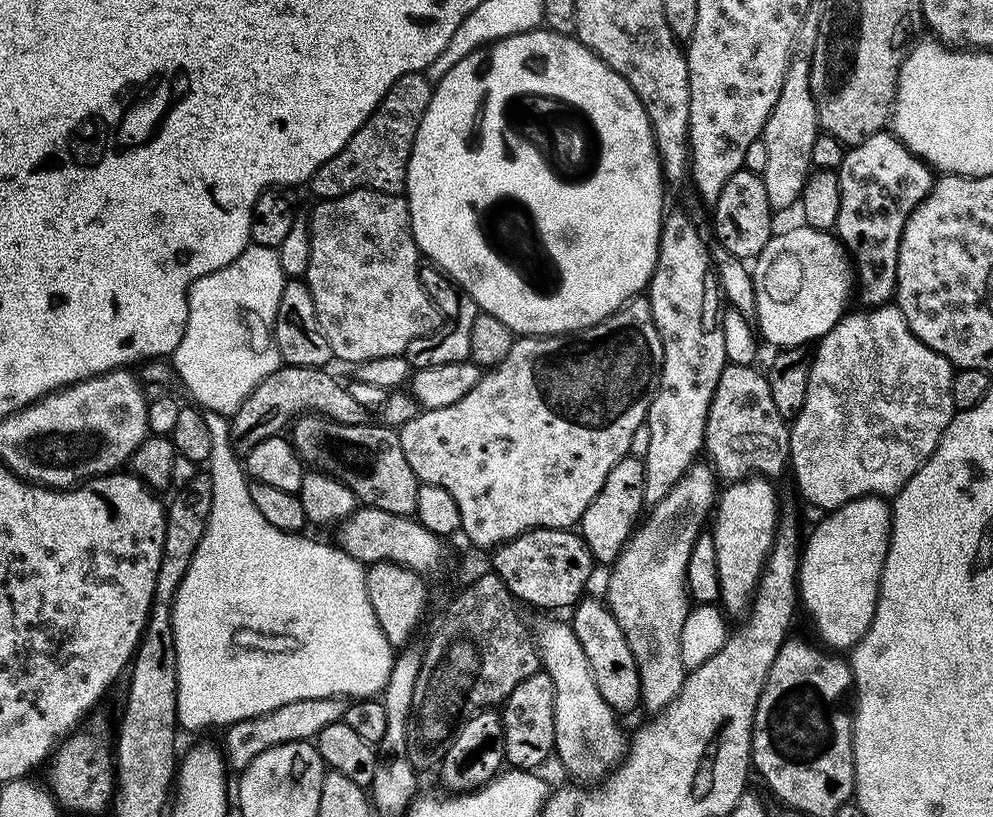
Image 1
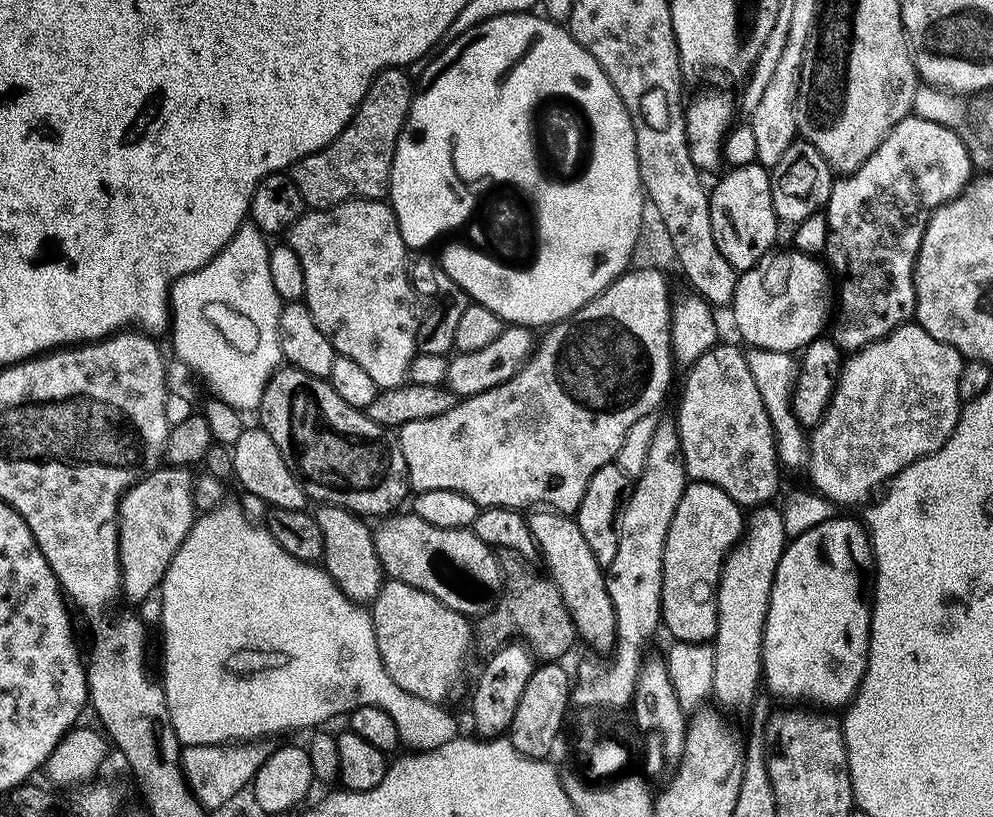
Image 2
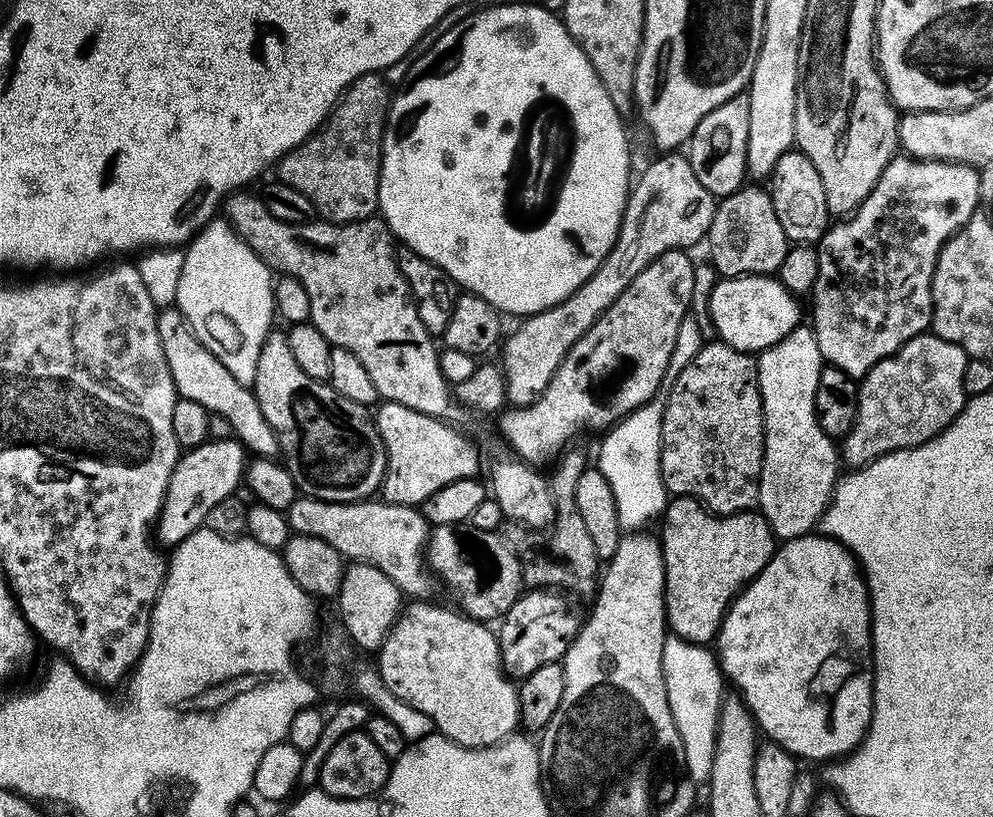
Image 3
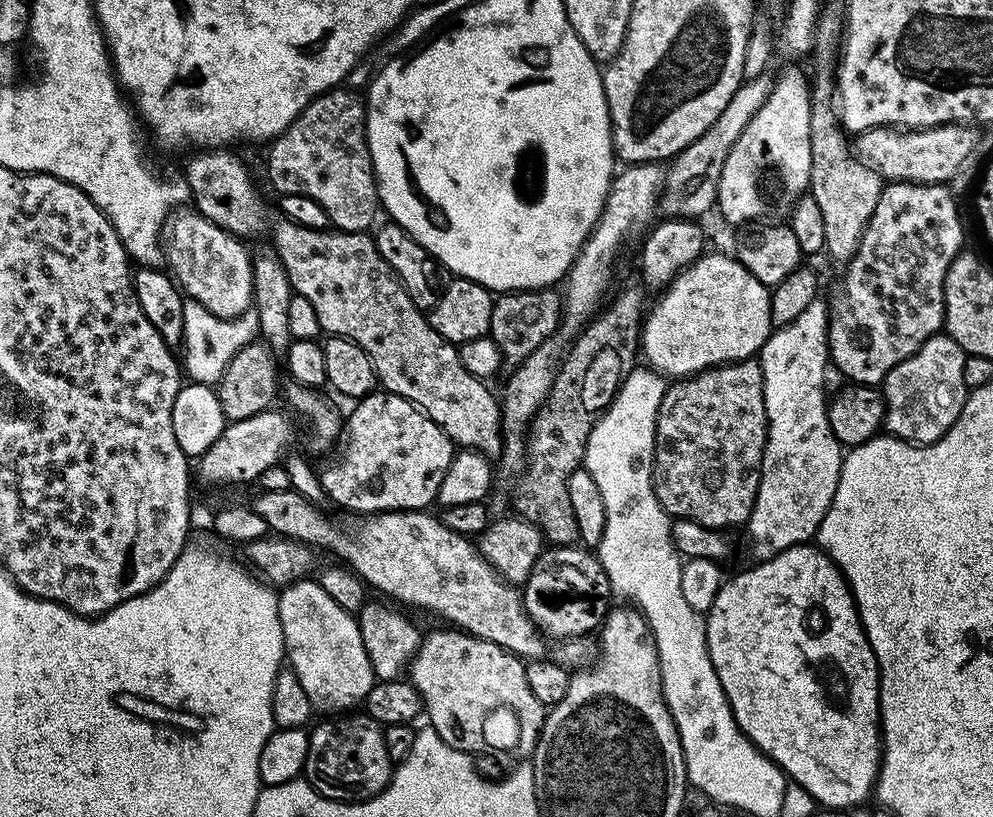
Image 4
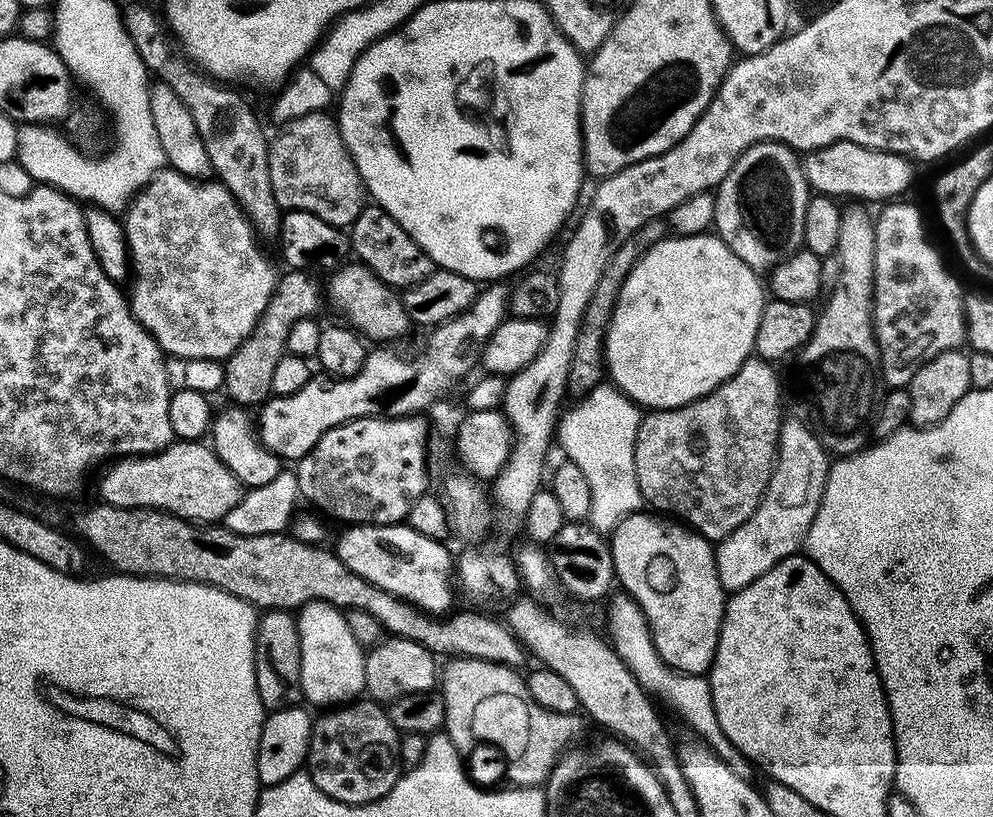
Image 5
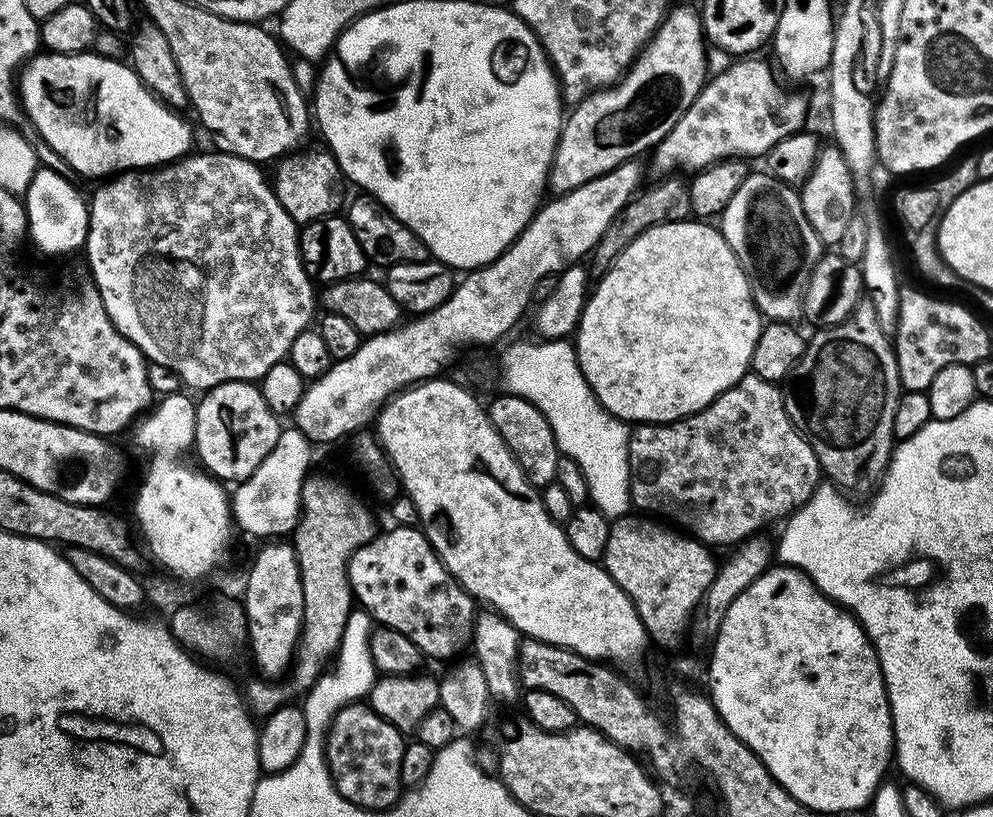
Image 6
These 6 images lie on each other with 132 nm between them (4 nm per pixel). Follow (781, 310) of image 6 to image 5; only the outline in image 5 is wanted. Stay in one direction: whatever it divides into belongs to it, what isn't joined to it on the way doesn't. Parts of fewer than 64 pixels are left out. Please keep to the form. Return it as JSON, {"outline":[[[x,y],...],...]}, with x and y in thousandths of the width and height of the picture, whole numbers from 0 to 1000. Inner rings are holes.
{"outline":[[[770,171],[768,176],[755,179],[739,198],[739,203],[731,213],[731,218],[720,231],[721,268],[720,288],[751,326],[755,326],[762,335],[776,334],[782,323],[799,313],[810,304],[810,273],[812,272],[812,252],[816,244],[816,231],[810,217],[810,202],[807,192],[793,176],[784,176],[782,171]]]}

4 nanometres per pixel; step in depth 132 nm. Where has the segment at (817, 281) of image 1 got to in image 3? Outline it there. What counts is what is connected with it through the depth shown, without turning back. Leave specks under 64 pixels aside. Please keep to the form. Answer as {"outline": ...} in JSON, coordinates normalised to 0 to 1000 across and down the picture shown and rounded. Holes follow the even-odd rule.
{"outline":[[[780,337],[772,338],[739,338],[725,340],[718,351],[714,365],[712,386],[715,397],[721,400],[721,406],[728,420],[736,426],[742,426],[744,431],[764,433],[771,426],[778,426],[789,411],[795,411],[803,400],[806,392],[806,377],[802,373],[803,364],[794,356],[794,351],[785,345]]]}

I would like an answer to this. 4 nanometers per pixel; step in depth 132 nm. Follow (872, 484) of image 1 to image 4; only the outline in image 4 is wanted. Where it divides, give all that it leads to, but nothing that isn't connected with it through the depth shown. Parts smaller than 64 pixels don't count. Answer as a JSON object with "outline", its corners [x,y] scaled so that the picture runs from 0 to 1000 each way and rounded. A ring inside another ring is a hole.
{"outline":[[[944,409],[934,416],[916,438],[904,443],[892,458],[888,471],[893,532],[916,543],[930,546],[948,539],[969,507],[976,476],[969,453],[973,432],[954,409]]]}

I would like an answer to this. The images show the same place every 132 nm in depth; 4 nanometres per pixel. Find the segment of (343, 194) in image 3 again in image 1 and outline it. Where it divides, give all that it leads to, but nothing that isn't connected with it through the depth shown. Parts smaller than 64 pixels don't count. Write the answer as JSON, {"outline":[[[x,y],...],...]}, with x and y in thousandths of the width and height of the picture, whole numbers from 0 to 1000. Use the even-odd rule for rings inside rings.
{"outline":[[[414,88],[401,95],[374,144],[353,166],[352,174],[314,214],[310,228],[319,239],[318,242],[335,245],[336,241],[363,230],[406,239],[410,234],[412,193],[416,186],[417,169],[420,168],[425,141],[435,119],[436,106],[428,89]]]}

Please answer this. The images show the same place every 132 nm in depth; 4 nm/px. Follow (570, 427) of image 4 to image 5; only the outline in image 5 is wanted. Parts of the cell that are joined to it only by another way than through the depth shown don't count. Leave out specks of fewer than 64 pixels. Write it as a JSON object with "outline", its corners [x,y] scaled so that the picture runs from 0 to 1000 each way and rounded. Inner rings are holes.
{"outline":[[[668,268],[656,269],[649,277],[642,277],[622,306],[610,321],[610,330],[606,330],[606,340],[602,340],[602,350],[598,350],[598,360],[594,360],[594,370],[586,384],[586,394],[582,399],[582,414],[578,414],[578,435],[574,437],[574,458],[572,459],[572,475],[581,482],[589,482],[596,475],[602,474],[610,460],[608,444],[608,410],[612,406],[612,395],[618,382],[622,360],[638,326],[663,295],[670,293],[671,274]]]}

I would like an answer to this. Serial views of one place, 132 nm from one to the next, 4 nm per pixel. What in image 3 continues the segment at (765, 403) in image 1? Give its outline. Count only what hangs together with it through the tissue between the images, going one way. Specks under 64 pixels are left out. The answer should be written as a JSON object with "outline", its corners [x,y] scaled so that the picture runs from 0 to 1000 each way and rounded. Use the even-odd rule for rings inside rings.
{"outline":[[[710,420],[673,475],[674,480],[669,490],[669,506],[666,512],[666,588],[678,608],[697,607],[700,612],[704,612],[714,627],[720,627],[723,632],[737,632],[741,627],[760,623],[765,614],[765,581],[769,559],[769,498],[765,491],[765,452],[762,437],[755,431],[744,431],[742,426],[736,426],[731,420],[720,420]]]}

